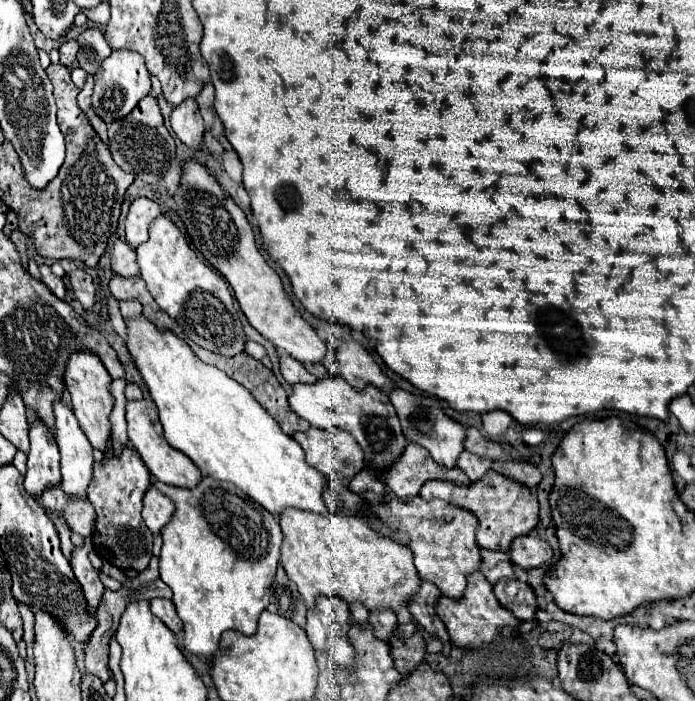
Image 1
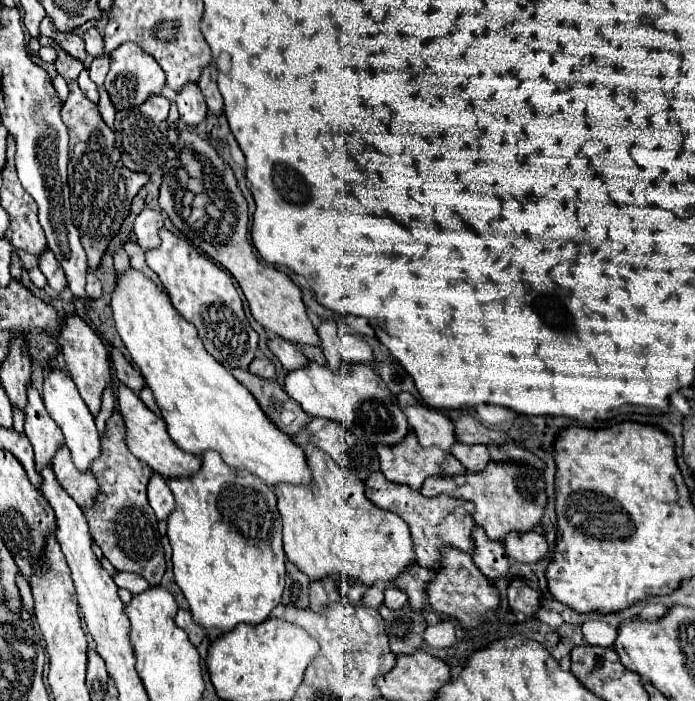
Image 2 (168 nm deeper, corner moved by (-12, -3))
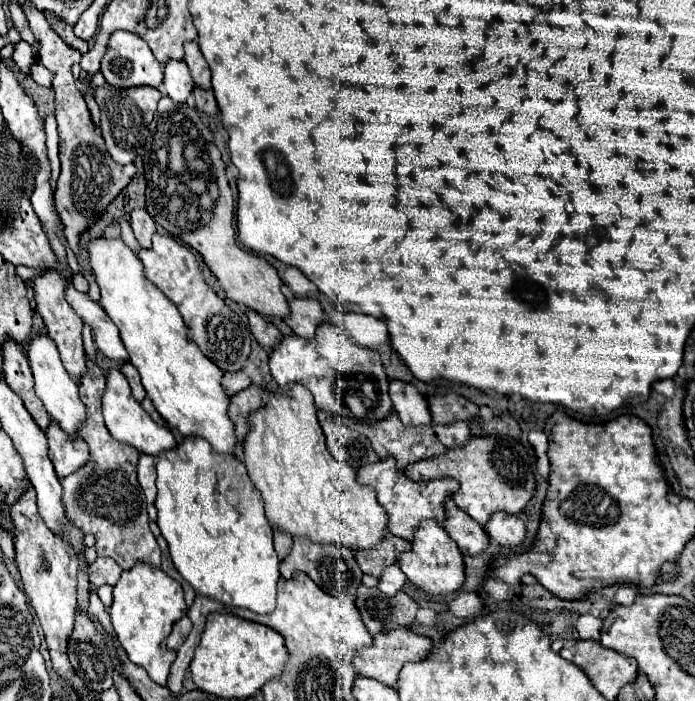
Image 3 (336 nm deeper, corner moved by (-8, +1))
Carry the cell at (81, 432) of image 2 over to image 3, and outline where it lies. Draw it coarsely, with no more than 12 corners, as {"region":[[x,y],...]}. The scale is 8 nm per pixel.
{"region":[[42,334],[28,344],[36,396],[68,436],[86,408],[78,384]]}

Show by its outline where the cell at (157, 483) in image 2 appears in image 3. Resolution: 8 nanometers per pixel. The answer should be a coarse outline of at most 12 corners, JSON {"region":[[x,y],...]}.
{"region":[[142,454],[138,482],[148,504],[156,502],[156,460]]}

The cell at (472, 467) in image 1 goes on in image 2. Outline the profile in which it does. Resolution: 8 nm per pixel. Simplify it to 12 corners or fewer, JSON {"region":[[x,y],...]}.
{"region":[[460,444],[452,446],[464,468],[480,470],[490,462],[484,444]]}

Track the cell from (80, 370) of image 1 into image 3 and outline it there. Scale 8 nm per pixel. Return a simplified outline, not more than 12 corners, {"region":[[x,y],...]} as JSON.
{"region":[[66,278],[34,280],[38,312],[72,378],[86,372],[84,322],[66,302]]}

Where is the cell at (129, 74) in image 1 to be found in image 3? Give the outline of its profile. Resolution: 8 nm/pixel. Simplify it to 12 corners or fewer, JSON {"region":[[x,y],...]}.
{"region":[[132,32],[110,36],[102,60],[114,88],[158,88],[162,66]]}

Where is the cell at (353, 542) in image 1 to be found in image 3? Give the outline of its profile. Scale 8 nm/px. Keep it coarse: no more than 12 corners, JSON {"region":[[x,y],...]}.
{"region":[[312,394],[250,416],[274,530],[366,550],[386,510],[326,448]]}

